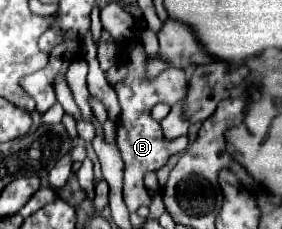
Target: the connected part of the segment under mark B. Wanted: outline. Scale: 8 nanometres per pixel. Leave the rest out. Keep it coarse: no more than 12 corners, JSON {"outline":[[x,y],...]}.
{"outline":[[140,39],[126,41],[116,85],[128,211],[150,205],[144,173],[188,137],[166,139],[150,111],[186,95],[182,69],[148,77]]}

